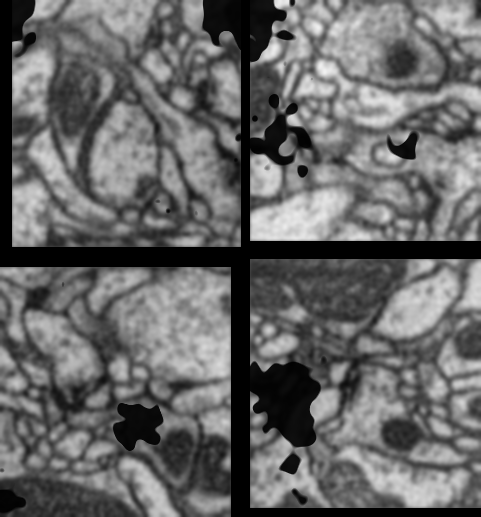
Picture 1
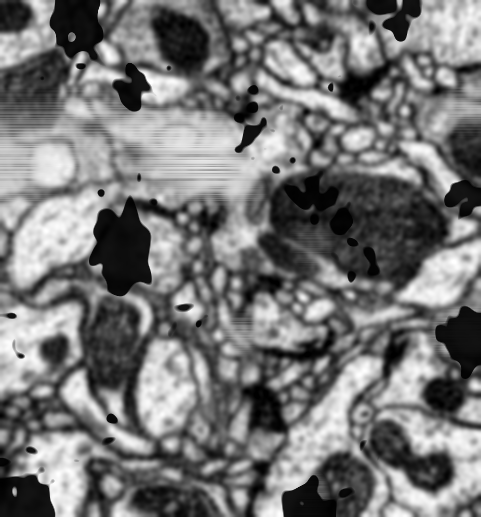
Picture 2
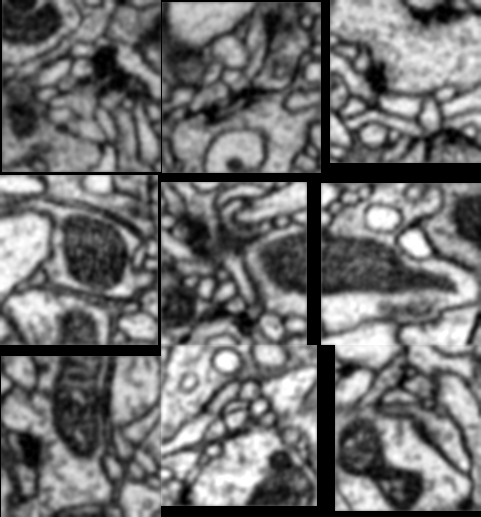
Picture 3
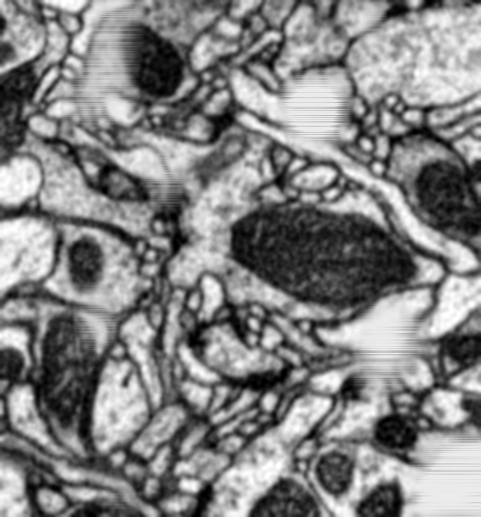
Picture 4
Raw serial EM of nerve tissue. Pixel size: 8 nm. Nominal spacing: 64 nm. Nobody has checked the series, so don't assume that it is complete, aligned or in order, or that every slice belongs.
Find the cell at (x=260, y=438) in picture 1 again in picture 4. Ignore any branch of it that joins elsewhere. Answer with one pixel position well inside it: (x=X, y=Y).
(x=231, y=445)

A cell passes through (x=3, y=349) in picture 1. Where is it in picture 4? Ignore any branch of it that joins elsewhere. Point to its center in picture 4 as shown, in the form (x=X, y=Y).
(x=248, y=94)

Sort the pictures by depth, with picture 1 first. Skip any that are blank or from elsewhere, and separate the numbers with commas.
1, 2, 4, 3

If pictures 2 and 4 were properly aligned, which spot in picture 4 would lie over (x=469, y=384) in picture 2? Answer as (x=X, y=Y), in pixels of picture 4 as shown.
(x=419, y=425)

